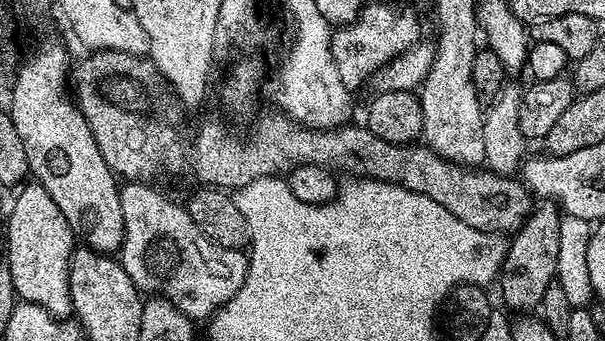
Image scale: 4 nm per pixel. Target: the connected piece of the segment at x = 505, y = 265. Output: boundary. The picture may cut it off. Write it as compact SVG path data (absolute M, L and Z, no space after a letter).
M540 200L532 210L519 232L508 244L500 267L499 286L507 306L525 313L536 310L546 289L556 280L560 259L560 225L563 210L552 200Z

